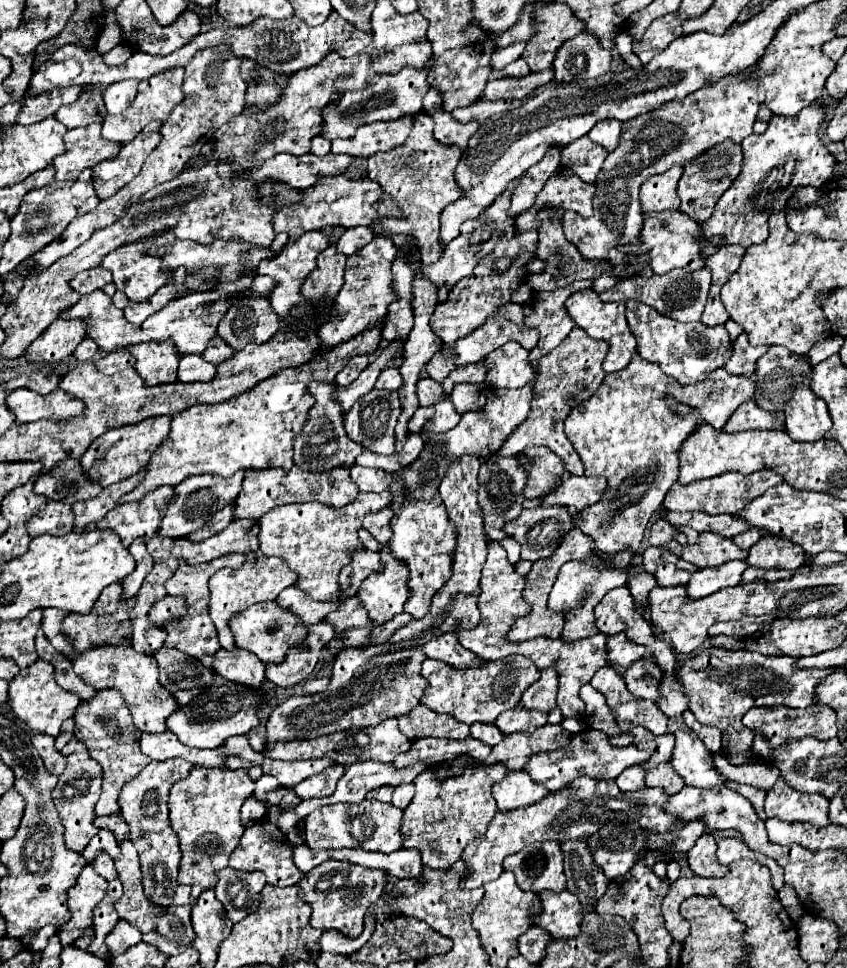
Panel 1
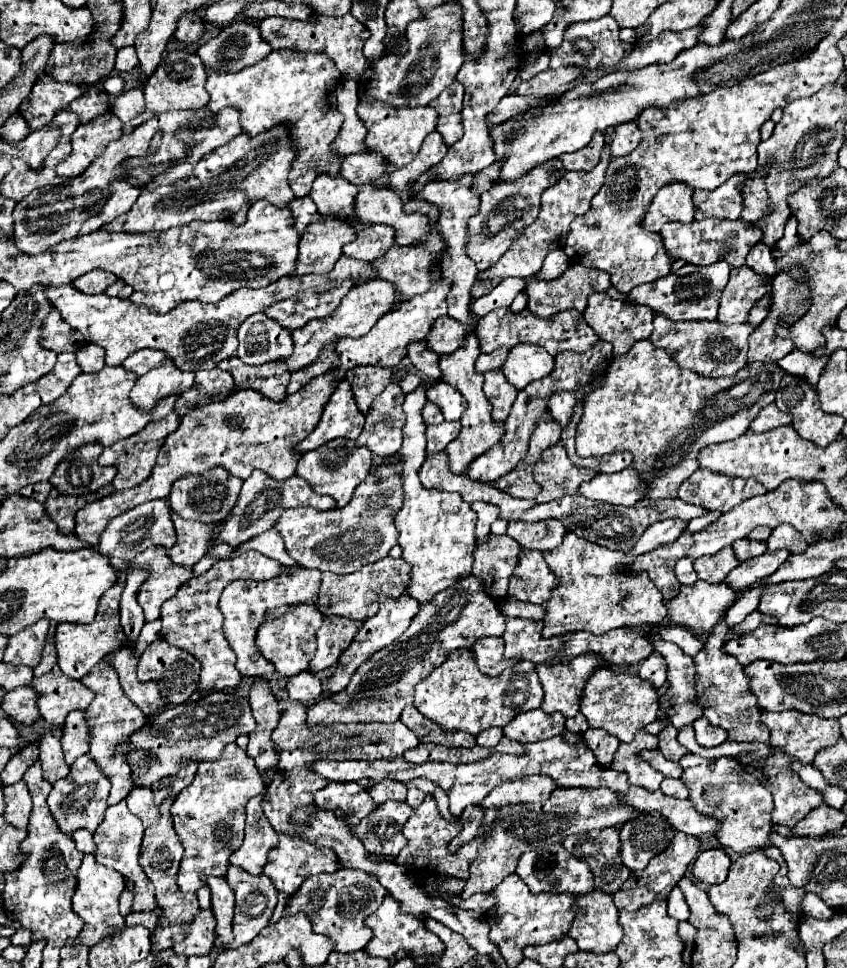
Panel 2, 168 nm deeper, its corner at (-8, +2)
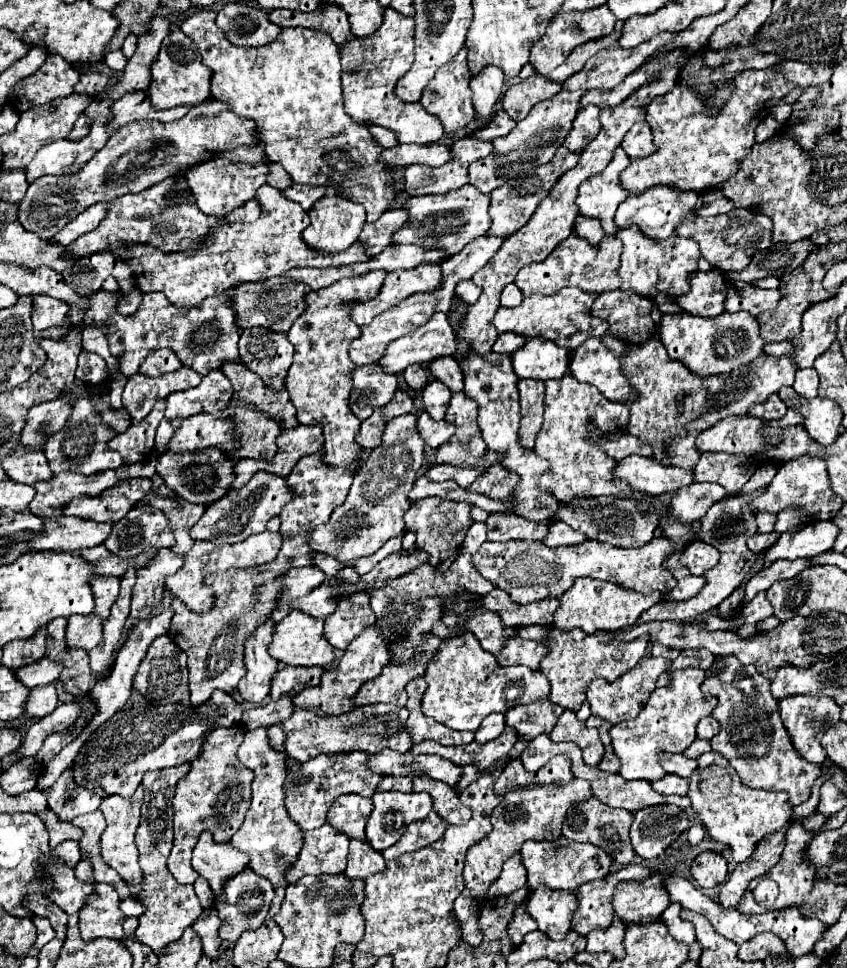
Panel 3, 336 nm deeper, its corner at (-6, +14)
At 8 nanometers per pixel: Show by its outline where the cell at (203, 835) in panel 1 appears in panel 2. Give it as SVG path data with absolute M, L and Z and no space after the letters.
M237 743L225 745L219 759L199 763L195 781L177 795L171 807L173 827L185 849L177 873L177 885L181 891L195 893L201 885L205 885L201 881L201 875L225 877L229 855L243 843L245 805L261 791L263 781L259 777L259 771L255 769L255 763L245 755L245 751L237 747Z

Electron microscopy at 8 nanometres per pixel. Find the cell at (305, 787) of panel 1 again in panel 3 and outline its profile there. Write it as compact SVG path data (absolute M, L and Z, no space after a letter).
M341 795L331 803L327 813L327 823L341 829L347 837L357 837L365 841L365 821L373 809L373 801L361 795Z

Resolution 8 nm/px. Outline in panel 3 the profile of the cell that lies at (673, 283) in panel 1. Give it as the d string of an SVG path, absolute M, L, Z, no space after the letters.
M719 269L697 271L689 275L689 293L671 297L683 311L701 317L715 317L725 311L725 277Z

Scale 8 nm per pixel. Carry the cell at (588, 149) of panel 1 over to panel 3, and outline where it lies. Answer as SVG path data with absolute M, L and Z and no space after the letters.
M585 105L585 109L579 109L573 121L573 129L563 141L563 147L567 147L569 151L581 151L593 141L593 137L597 137L599 129L601 129L601 123L599 123L597 105Z

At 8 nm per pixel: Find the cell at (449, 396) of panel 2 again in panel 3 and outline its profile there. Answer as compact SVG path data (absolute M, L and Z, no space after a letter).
M463 391L451 395L451 403L445 419L457 427L455 435L449 439L449 449L437 449L437 463L453 461L479 465L481 453L485 453L487 445L481 441L481 431L477 425L477 403L469 399Z

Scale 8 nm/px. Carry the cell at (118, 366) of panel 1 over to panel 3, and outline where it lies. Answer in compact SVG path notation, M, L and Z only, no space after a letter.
M155 349L151 355L145 357L139 371L147 373L149 377L155 377L155 375L179 369L179 367L181 367L181 361L177 359L177 355L171 349Z

